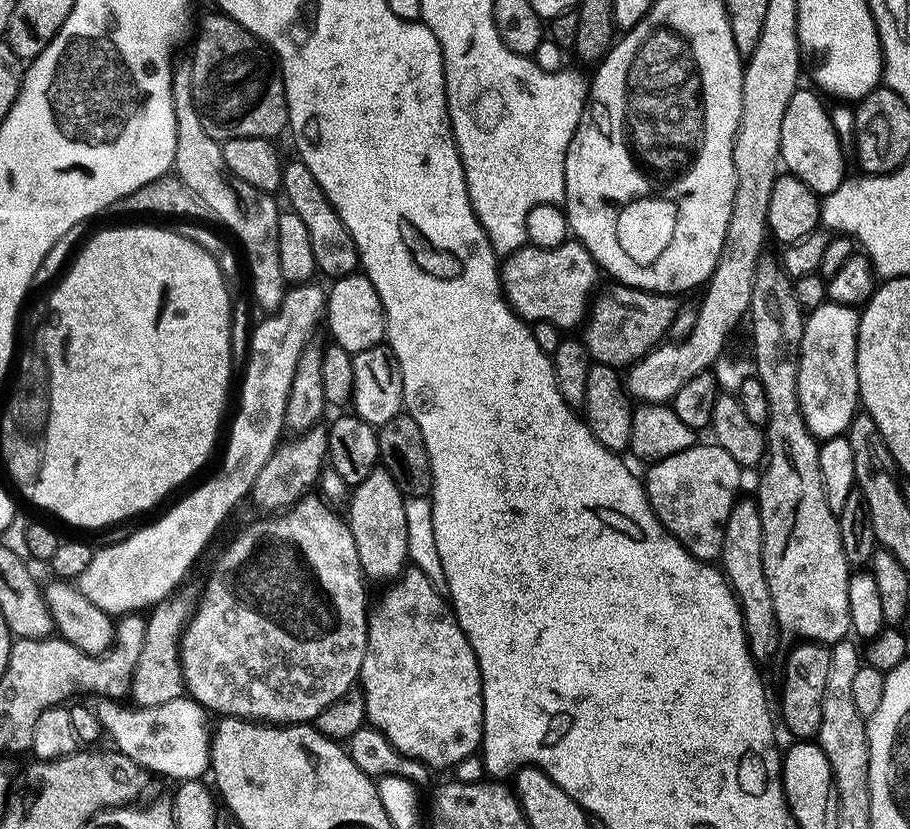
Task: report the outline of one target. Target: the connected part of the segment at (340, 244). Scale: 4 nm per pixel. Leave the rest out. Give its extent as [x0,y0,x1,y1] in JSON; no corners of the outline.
[282,158,360,282]

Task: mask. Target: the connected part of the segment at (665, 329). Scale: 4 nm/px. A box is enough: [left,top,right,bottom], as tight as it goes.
[582,286,682,370]

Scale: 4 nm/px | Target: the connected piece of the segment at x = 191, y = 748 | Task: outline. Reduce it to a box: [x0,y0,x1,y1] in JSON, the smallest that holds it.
[107,696,214,783]

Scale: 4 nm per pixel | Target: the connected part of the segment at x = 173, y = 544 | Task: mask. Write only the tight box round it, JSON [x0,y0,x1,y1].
[78,282,328,618]

